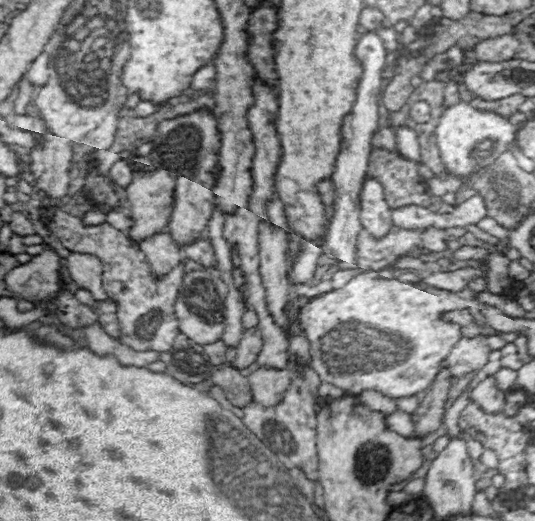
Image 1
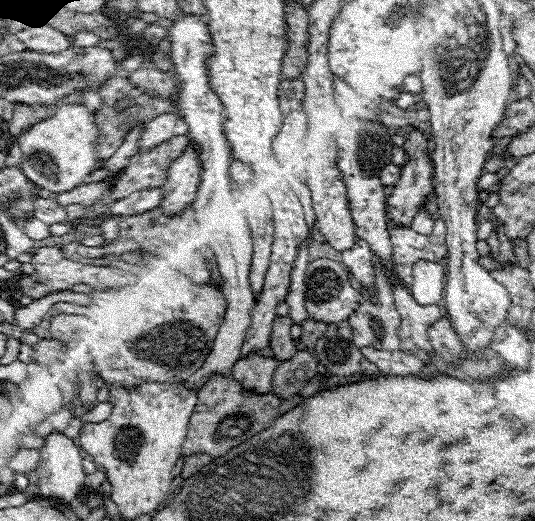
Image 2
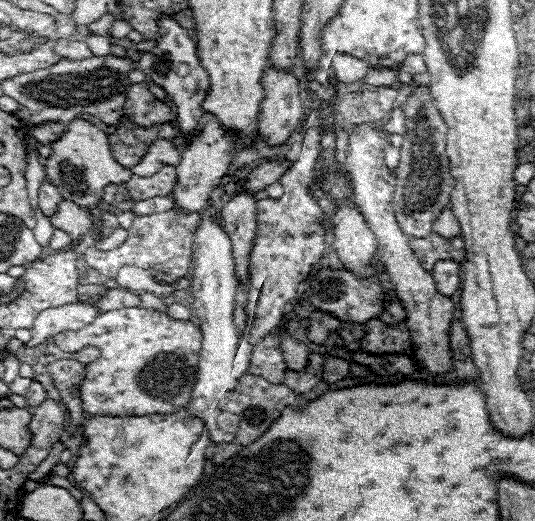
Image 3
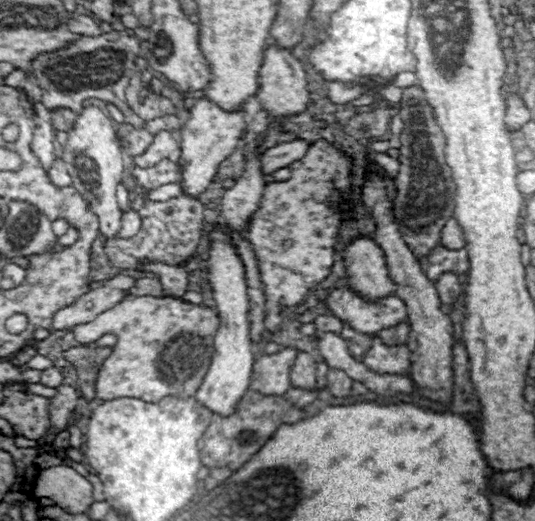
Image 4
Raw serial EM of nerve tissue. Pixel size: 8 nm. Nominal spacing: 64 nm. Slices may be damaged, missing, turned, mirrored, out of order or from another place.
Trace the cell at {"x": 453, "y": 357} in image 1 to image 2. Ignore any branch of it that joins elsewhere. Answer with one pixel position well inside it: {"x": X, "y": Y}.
{"x": 50, "y": 349}

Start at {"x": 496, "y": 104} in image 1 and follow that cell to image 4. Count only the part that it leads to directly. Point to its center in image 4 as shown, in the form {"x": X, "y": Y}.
{"x": 63, "y": 121}

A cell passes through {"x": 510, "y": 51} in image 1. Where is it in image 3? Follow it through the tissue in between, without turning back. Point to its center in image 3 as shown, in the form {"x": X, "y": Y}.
{"x": 71, "y": 51}

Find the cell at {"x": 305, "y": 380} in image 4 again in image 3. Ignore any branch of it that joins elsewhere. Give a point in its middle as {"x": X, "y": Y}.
{"x": 297, "y": 353}

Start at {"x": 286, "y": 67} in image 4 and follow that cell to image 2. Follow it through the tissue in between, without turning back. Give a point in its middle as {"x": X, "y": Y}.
{"x": 287, "y": 147}

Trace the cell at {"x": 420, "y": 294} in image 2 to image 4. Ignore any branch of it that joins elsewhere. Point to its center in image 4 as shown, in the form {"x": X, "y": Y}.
{"x": 448, "y": 287}

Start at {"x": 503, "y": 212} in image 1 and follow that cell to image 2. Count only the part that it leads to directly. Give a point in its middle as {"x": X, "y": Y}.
{"x": 16, "y": 192}

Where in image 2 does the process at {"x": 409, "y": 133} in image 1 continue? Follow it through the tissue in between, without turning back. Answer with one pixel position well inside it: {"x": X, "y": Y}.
{"x": 118, "y": 161}

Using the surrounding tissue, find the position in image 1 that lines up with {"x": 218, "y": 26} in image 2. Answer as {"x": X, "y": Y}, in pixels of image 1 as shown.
{"x": 344, "y": 34}

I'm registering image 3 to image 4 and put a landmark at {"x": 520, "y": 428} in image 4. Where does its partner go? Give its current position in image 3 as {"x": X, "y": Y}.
{"x": 525, "y": 403}

